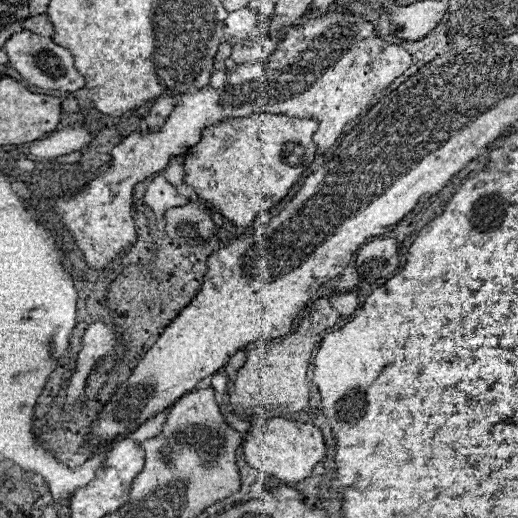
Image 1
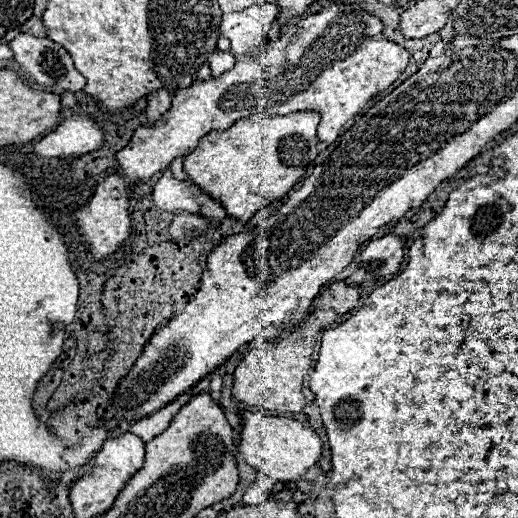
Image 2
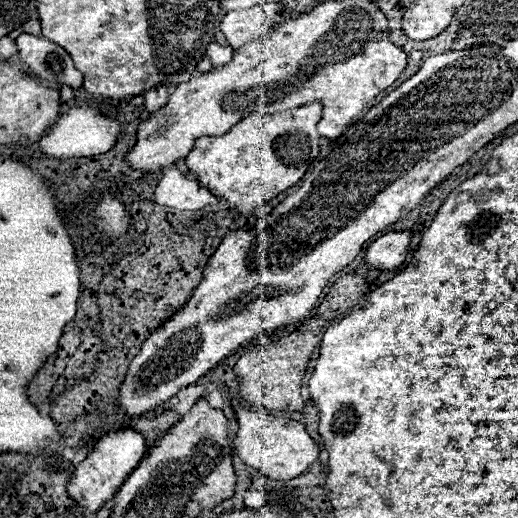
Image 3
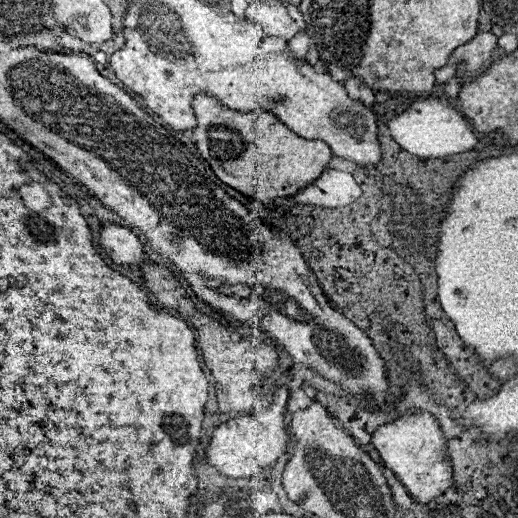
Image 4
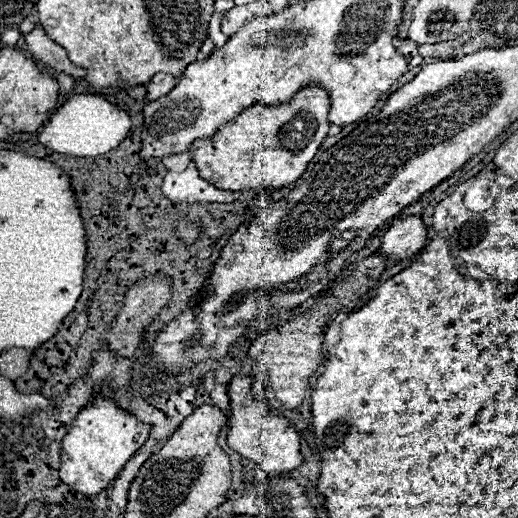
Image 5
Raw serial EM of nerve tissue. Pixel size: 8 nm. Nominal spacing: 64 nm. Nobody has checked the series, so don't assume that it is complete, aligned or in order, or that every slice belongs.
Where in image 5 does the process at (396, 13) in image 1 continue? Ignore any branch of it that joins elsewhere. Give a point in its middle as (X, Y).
(446, 7)

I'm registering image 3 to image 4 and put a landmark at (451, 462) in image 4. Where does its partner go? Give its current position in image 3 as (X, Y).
(66, 462)

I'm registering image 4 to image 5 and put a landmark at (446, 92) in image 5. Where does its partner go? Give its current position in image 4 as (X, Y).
(71, 92)

